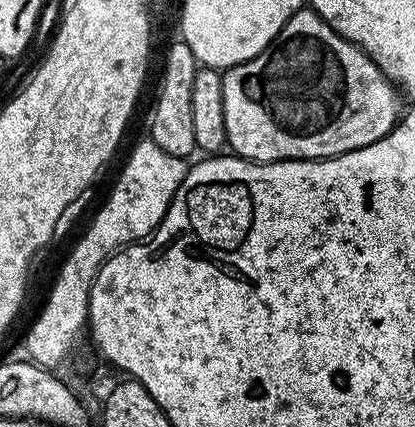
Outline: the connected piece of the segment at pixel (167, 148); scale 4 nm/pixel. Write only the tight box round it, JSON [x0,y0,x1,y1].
[149,39,197,159]

